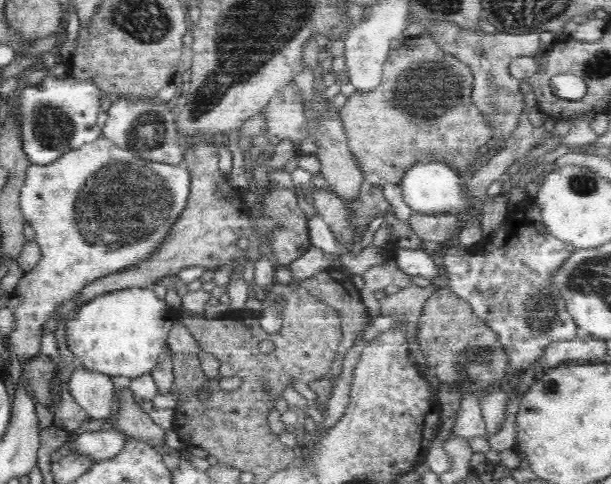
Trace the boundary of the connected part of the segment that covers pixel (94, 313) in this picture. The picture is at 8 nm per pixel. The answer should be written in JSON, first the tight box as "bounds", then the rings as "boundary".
{"bounds":[66,287,177,378],"boundary":[[[132,287],[101,294],[100,296],[96,296],[96,298],[90,299],[88,302],[83,303],[80,307],[67,311],[66,315],[67,347],[73,352],[78,365],[94,373],[102,373],[108,376],[127,376],[128,378],[134,378],[137,376],[142,376],[142,374],[150,373],[151,370],[156,366],[159,354],[165,349],[168,349],[167,338],[170,330],[172,330],[173,323],[177,319],[175,311],[168,306],[165,300],[158,298],[158,296],[154,294],[153,290],[151,291],[150,289],[140,287]]]}

